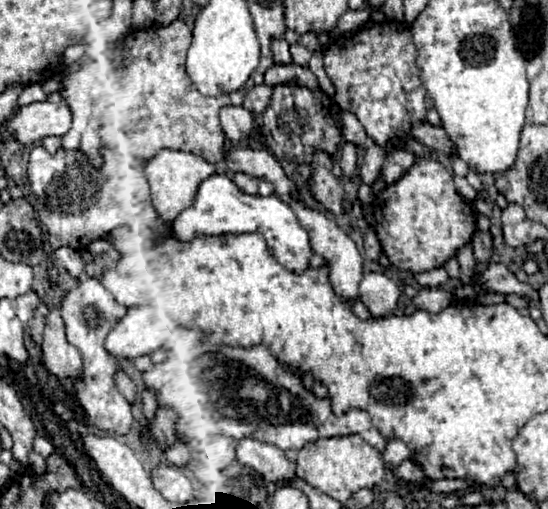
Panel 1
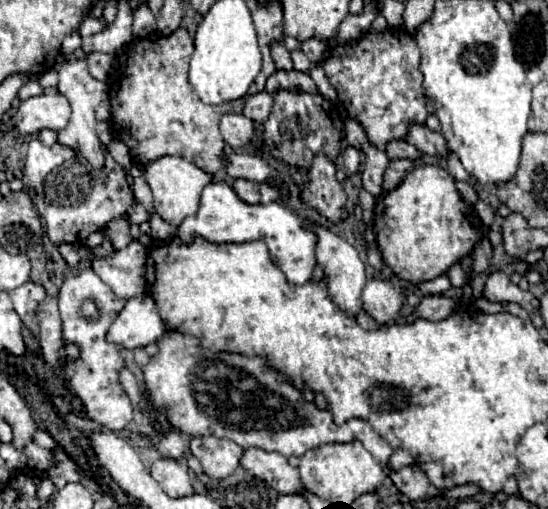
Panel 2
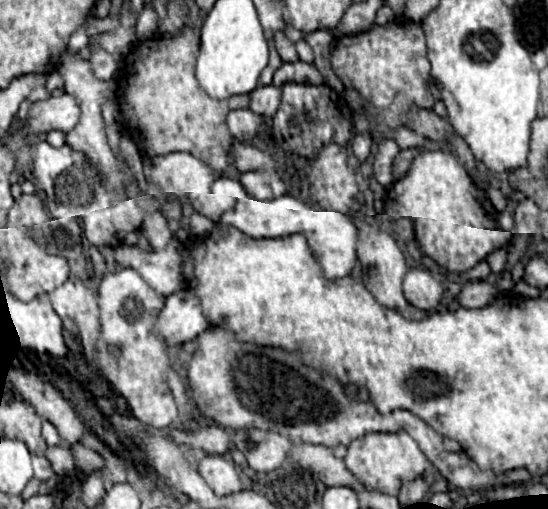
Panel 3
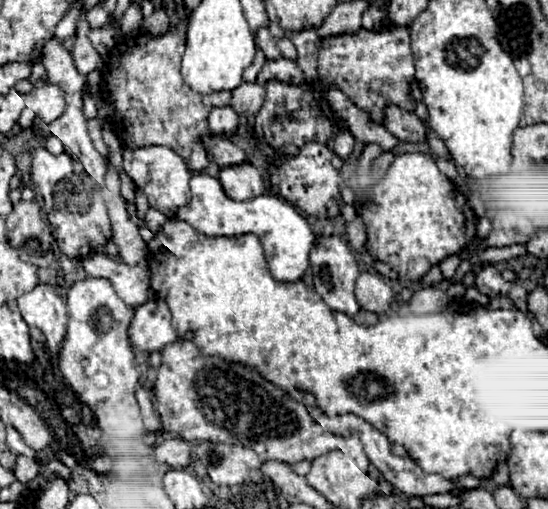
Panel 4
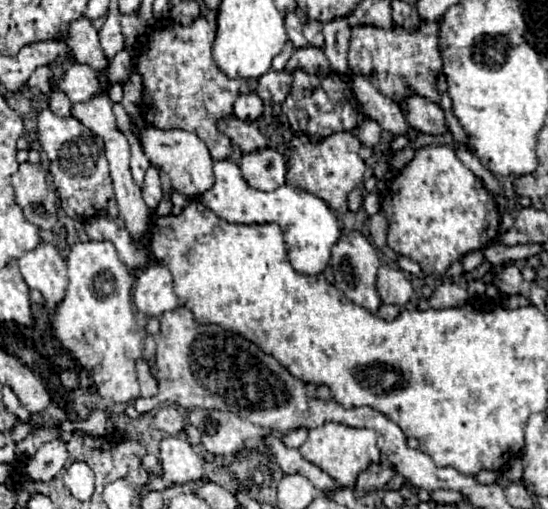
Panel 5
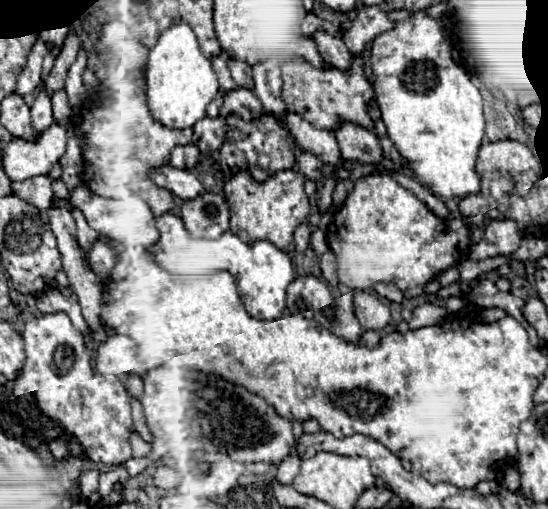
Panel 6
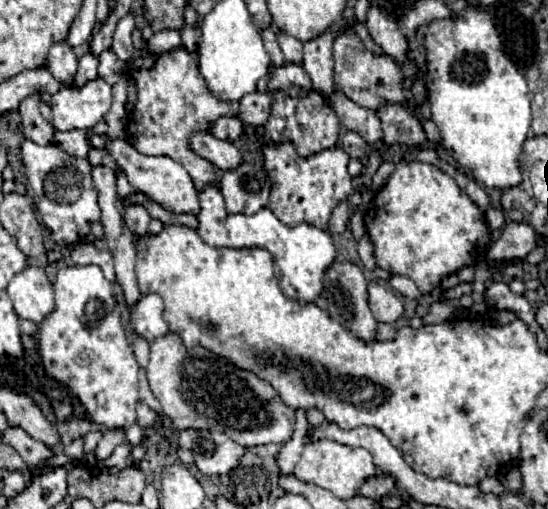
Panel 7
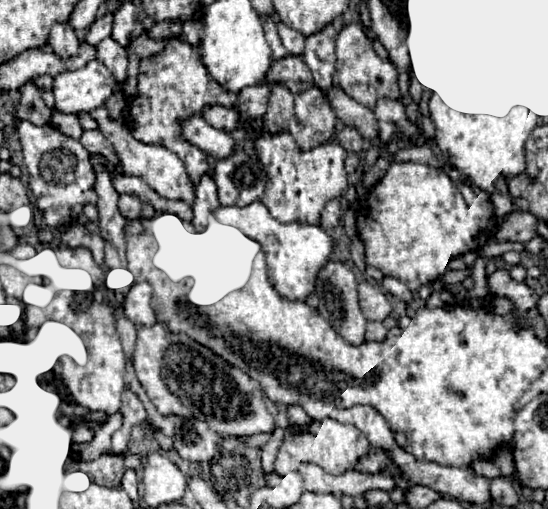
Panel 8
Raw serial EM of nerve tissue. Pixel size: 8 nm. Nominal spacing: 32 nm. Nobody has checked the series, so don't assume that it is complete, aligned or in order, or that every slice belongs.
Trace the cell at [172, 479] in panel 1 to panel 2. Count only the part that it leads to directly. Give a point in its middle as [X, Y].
[174, 479]

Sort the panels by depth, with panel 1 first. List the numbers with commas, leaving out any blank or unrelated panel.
1, 2, 3, 4, 5, 6, 7, 8

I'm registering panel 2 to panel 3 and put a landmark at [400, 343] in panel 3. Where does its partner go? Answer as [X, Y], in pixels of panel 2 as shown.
[358, 354]

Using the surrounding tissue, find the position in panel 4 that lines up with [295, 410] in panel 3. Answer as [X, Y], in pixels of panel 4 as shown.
[260, 426]

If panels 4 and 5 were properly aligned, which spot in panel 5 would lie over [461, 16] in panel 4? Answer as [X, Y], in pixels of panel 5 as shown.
[491, 12]

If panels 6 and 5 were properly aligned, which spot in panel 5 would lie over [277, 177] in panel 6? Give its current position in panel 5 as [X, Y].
[336, 137]

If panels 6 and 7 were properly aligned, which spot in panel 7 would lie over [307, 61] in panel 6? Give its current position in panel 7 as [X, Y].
[358, 42]

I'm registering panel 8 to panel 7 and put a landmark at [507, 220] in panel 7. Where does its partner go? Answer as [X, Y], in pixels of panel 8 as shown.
[512, 205]

